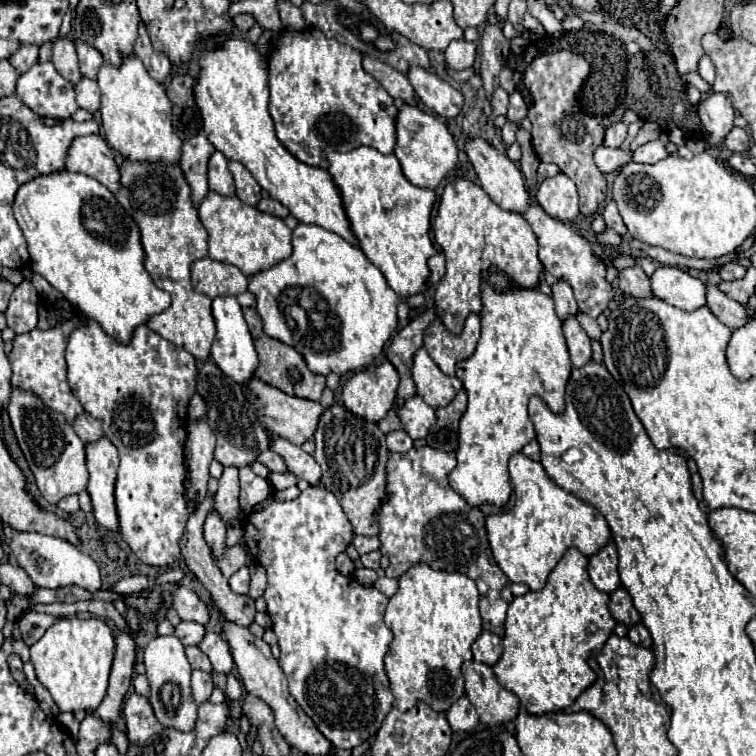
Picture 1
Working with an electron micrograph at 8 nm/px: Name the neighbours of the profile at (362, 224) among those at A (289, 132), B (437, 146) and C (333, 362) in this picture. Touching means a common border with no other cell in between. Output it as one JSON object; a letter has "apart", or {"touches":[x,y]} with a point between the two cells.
{"A":{"touches":[354,148]},"B":{"touches":[406,177]},"C":{"touches":[378,270]}}

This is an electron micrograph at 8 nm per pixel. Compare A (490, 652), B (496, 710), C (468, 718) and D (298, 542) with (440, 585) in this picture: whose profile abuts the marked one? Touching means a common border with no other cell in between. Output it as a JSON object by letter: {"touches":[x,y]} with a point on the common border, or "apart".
{"A":{"touches":[473,642]},"B":{"touches":[462,674]},"C":{"touches":[453,702]},"D":{"touches":[386,652]}}

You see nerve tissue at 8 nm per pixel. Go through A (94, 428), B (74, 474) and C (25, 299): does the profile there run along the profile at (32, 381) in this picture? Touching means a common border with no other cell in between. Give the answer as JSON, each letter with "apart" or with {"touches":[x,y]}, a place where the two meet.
{"A":{"touches":[75,417]},"B":{"touches":[44,402]},"C":{"touches":[26,332]}}

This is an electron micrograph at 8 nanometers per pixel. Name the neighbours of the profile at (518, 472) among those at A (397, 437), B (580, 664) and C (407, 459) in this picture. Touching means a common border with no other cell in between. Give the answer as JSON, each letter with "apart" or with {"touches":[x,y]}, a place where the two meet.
{"A":"apart","B":{"touches":[558,562]},"C":{"touches":[492,553]}}

